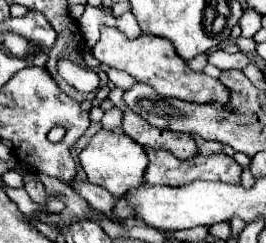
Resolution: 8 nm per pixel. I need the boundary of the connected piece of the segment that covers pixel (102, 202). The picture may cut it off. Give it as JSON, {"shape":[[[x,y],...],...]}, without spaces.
{"shape":[[[76,180],[74,190],[76,190],[82,198],[86,198],[88,204],[90,204],[94,210],[106,214],[108,218],[112,216],[114,196],[110,196],[110,192],[106,192],[106,190],[100,188],[100,186],[94,186],[94,184],[88,182],[88,180],[86,180],[86,182],[78,182],[78,180]]]}

